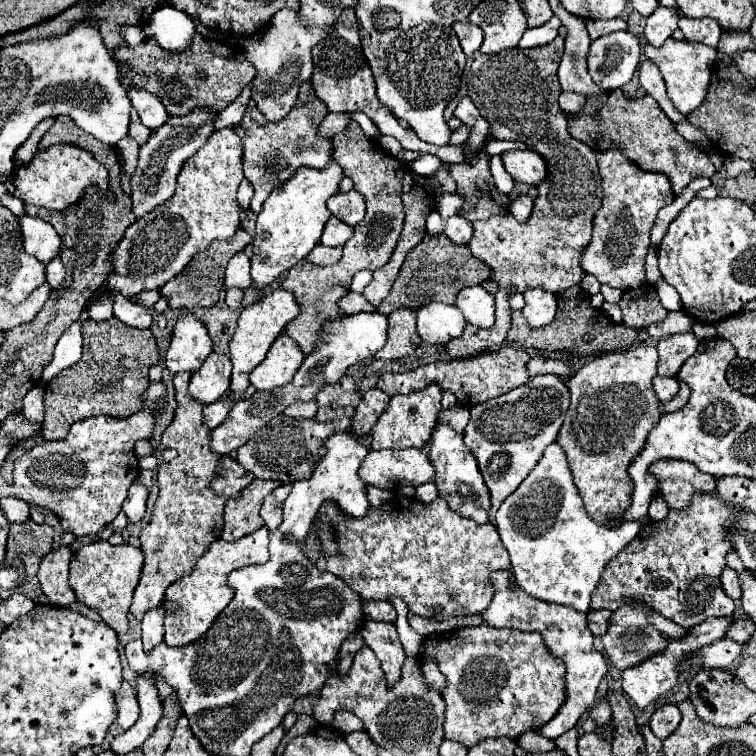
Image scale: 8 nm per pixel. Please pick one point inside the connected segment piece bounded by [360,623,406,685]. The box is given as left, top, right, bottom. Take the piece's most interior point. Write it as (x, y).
(382, 637)

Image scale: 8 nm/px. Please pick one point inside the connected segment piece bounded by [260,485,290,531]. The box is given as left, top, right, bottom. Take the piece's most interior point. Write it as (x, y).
(271, 512)

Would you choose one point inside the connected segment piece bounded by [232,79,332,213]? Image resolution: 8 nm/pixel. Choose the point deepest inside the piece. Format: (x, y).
(273, 150)

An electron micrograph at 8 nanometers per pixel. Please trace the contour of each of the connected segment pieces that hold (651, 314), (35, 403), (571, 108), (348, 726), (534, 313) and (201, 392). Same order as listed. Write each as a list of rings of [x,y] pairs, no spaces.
[[[644,283],[640,289],[628,289],[622,299],[618,301],[622,315],[624,315],[624,325],[632,329],[646,329],[650,323],[658,323],[666,319],[668,311],[662,307],[658,293],[654,285]]]
[[[36,385],[32,387],[22,401],[22,409],[20,415],[34,425],[42,425],[44,423],[44,387]]]
[[[560,93],[560,107],[566,113],[578,113],[586,103],[586,97],[580,93]]]
[[[338,711],[334,714],[333,727],[338,729],[343,734],[353,731],[360,731],[363,727],[363,722],[349,711]]]
[[[526,289],[524,291],[526,305],[522,309],[524,317],[530,321],[532,327],[542,327],[552,321],[556,313],[556,295],[542,291],[542,289]]]
[[[212,353],[202,363],[202,367],[192,375],[190,387],[188,387],[190,395],[204,405],[218,401],[228,391],[230,369],[232,369],[232,365],[226,355]]]

